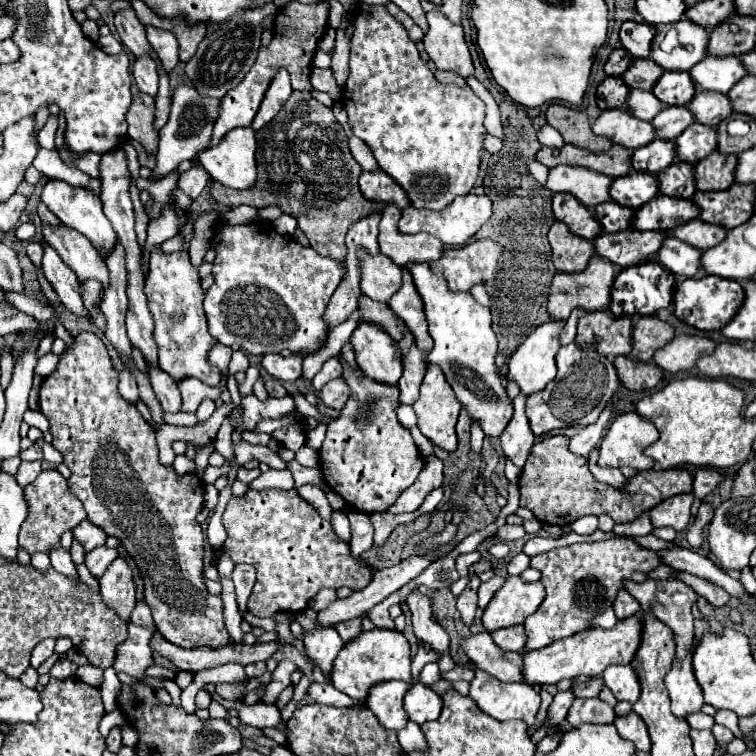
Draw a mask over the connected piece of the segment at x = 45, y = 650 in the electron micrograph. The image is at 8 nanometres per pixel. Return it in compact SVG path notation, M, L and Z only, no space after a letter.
M44 639L44 641L40 641L36 647L34 647L34 651L32 651L32 667L34 669L38 669L52 653L54 653L54 645L56 645L56 639Z

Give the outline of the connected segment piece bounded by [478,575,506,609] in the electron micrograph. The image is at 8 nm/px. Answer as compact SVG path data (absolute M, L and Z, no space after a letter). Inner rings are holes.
M494 575L490 581L482 583L480 589L478 589L478 607L484 609L484 607L490 603L490 599L494 597L494 593L504 585L504 581L506 581L506 577L502 577L502 575Z

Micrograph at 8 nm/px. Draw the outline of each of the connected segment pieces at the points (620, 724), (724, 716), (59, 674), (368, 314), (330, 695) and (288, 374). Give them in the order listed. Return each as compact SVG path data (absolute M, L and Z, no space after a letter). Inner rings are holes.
M630 711L624 717L616 717L614 725L616 725L620 737L630 739L636 745L638 751L650 753L652 745L650 745L650 737L648 737L648 731L646 731L646 723L634 711Z
M718 711L714 715L714 721L720 723L720 725L724 725L724 727L728 727L736 737L742 739L742 733L738 729L738 717L736 717L736 713L732 713L732 711Z
M66 657L56 661L56 665L50 669L50 677L56 677L56 679L66 679L66 677L72 677L76 675L76 665L72 661L68 661Z
M360 296L358 301L358 309L362 311L362 317L358 321L358 325L362 323L372 323L372 325L380 325L390 337L394 337L394 341L402 339L402 323L398 321L398 317L392 313L392 309L388 304L380 303L380 301L372 301L370 297Z
M312 683L306 691L306 695L314 701L314 703L322 703L322 705L332 705L332 707L350 707L354 703L360 701L352 701L348 695L340 693L338 689L334 689L332 683L322 685L322 683Z
M268 353L262 357L262 367L276 379L282 381L296 381L302 375L302 357L300 355L288 355L282 357L278 353Z

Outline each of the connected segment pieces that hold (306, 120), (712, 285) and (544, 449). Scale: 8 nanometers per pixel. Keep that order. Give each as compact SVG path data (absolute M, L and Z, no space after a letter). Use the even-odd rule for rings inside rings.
M292 91L284 107L278 111L278 115L260 131L256 131L256 163L258 163L258 181L248 191L228 191L222 185L214 183L212 197L220 203L226 203L228 207L238 207L242 203L254 205L254 207L268 207L278 205L286 215L296 217L298 227L308 237L312 249L316 249L324 257L336 259L346 273L346 243L344 237L348 233L348 227L366 217L368 213L376 209L384 209L384 203L372 203L364 199L358 187L358 177L362 173L360 165L354 161L350 149L348 149L348 137L342 129L342 125L334 119L332 109L322 105L312 97L312 91Z
M716 275L684 279L682 283L676 285L676 291L674 291L674 313L684 323L688 323L696 329L702 329L702 331L722 329L736 315L736 311L742 305L742 299L744 299L744 289L734 279L724 279L724 277L716 277Z
M556 435L546 437L540 443L534 443L530 457L522 469L518 487L520 487L520 505L530 509L538 521L548 525L572 525L572 521L584 515L610 515L614 523L630 523L642 513L656 507L664 499L680 493L692 491L692 475L686 469L646 469L638 471L628 479L624 489L614 489L596 481L588 469L586 457L576 457L568 449L568 437Z

